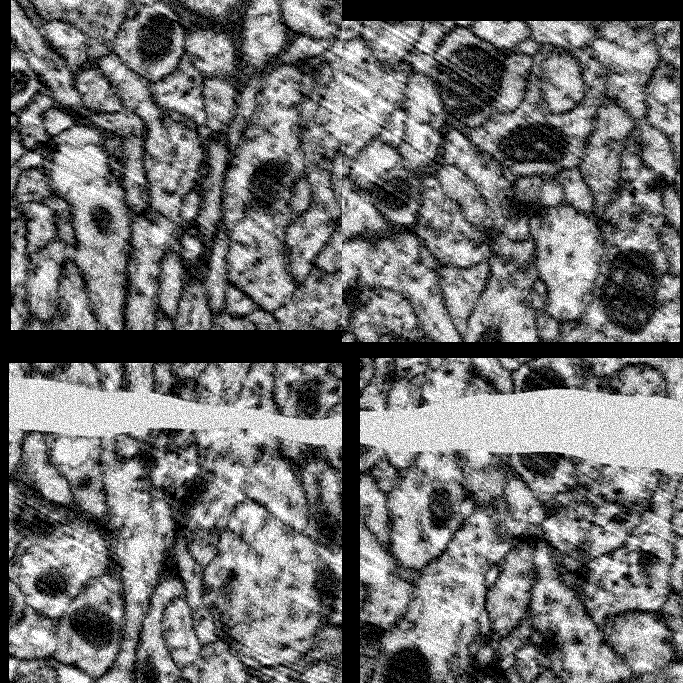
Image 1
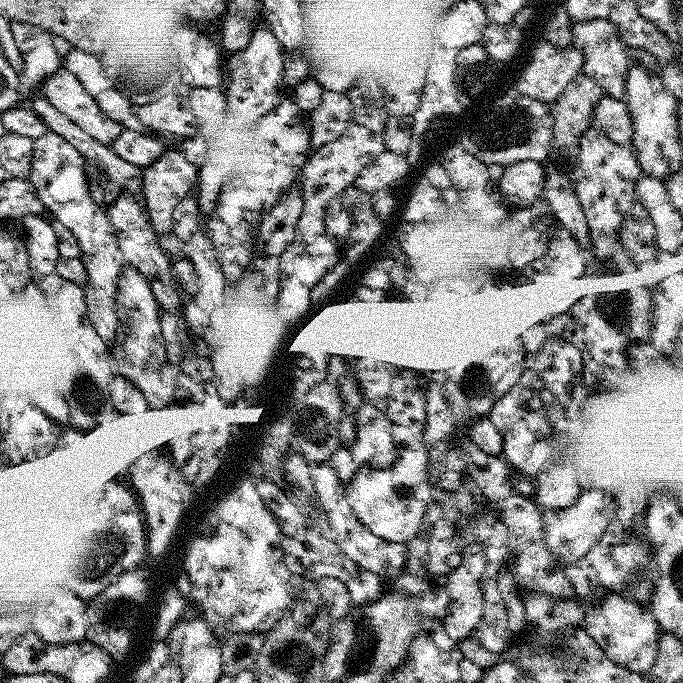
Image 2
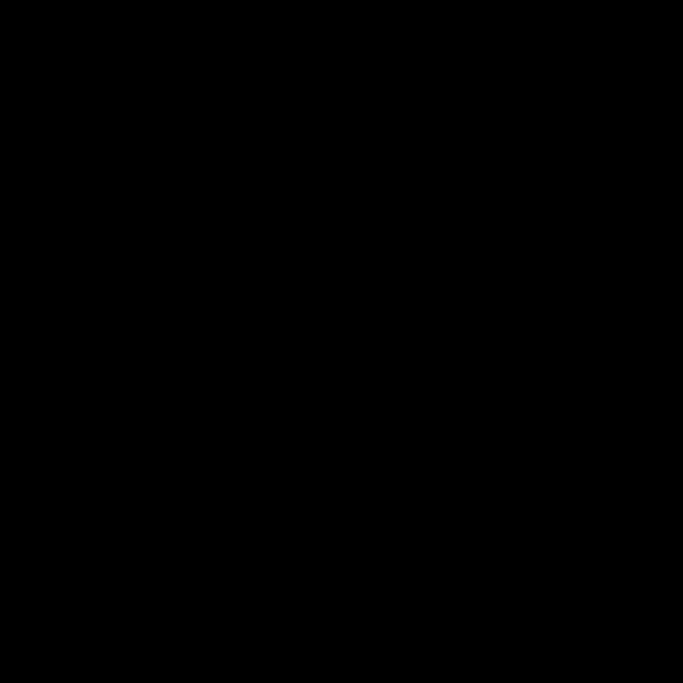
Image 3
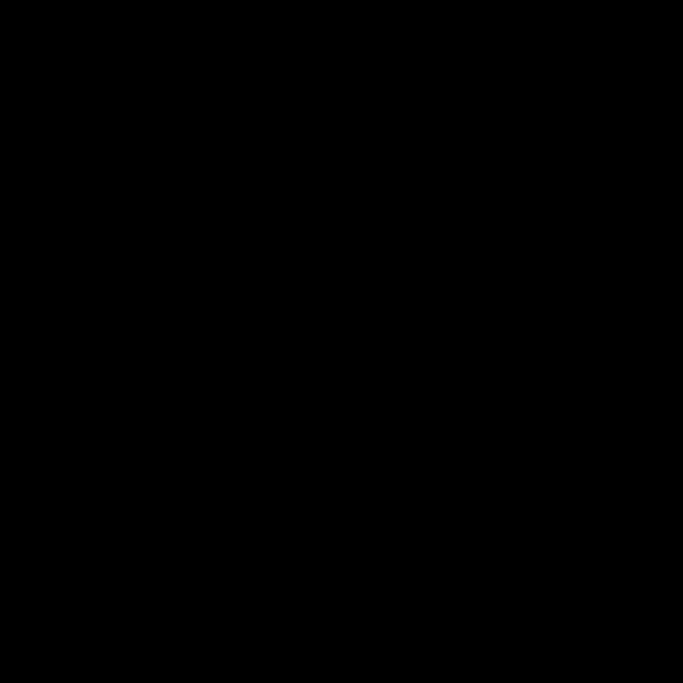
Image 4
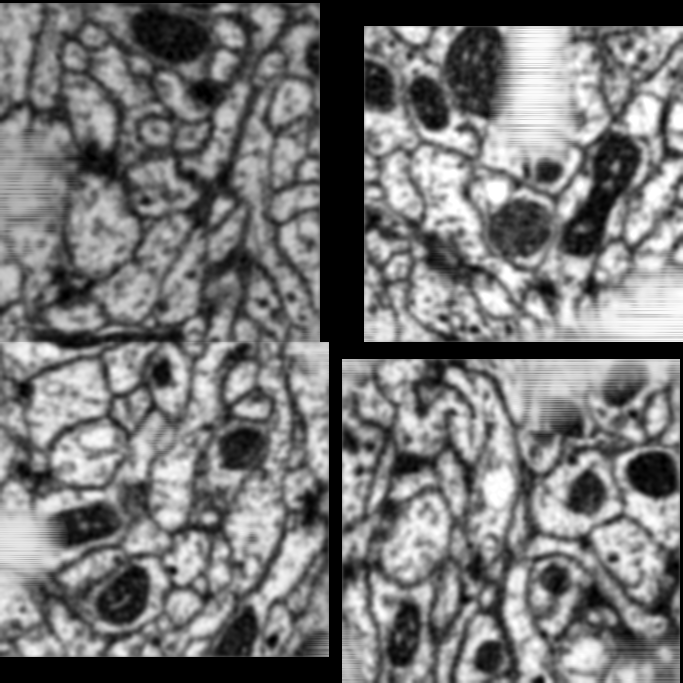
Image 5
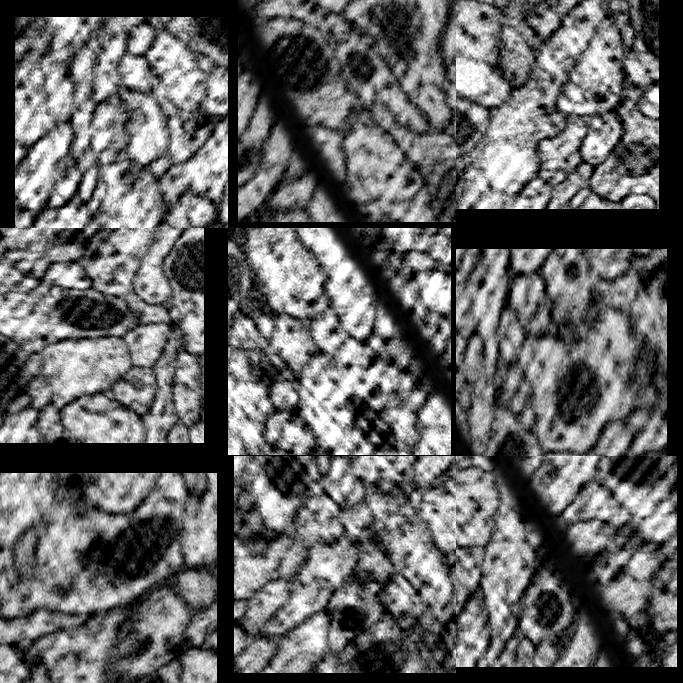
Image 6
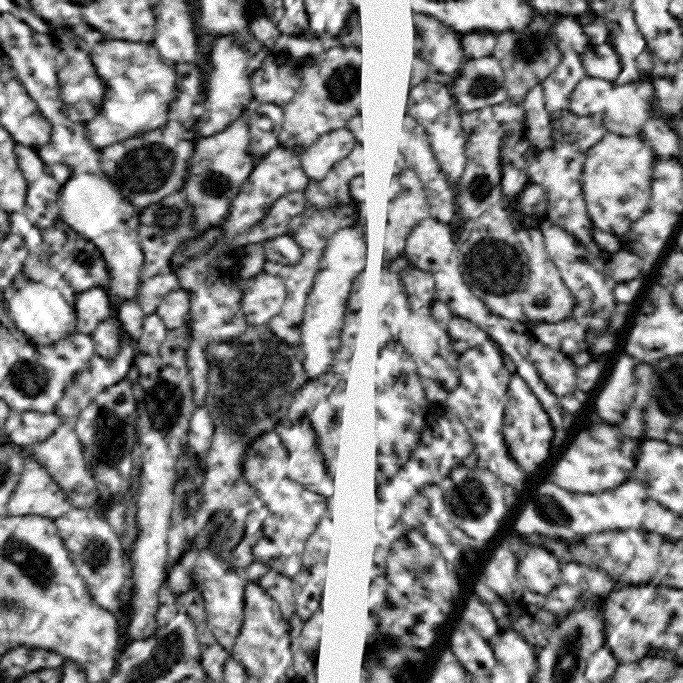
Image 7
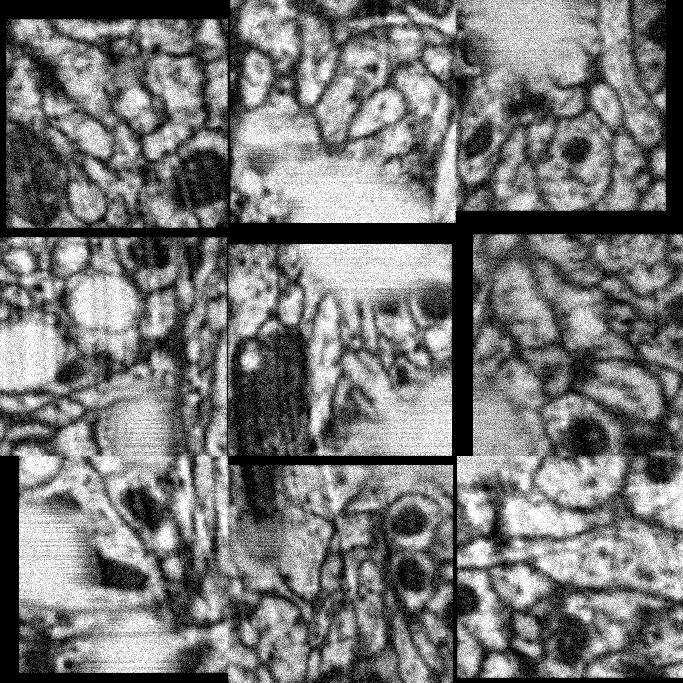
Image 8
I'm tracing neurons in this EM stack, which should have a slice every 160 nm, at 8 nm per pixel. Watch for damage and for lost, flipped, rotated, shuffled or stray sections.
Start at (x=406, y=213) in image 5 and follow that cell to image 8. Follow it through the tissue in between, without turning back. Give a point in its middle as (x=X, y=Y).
(x=384, y=108)

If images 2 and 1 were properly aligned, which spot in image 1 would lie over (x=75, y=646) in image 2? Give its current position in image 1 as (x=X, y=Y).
(x=49, y=650)

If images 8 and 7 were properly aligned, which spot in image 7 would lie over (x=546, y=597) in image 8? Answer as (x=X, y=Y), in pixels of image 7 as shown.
(x=563, y=586)

